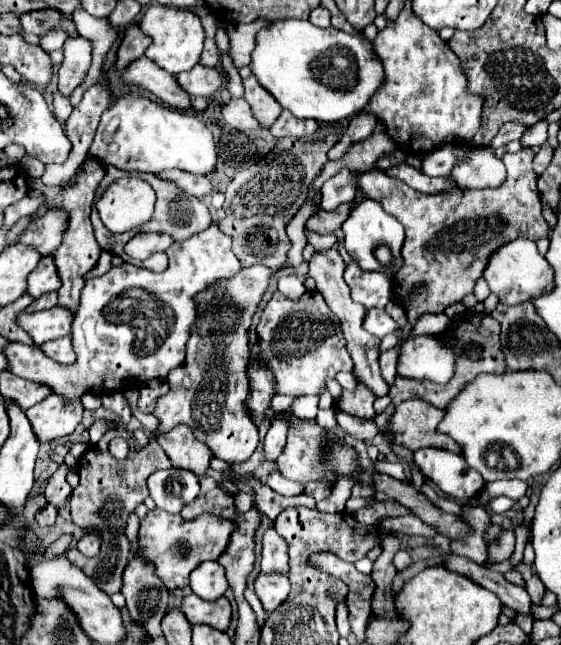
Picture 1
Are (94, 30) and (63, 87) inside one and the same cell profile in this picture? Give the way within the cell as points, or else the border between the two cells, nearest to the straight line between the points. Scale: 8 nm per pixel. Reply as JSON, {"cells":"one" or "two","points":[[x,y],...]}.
{"cells":"two","points":[[69,97],[74,92],[74,89],[84,80],[92,60],[90,41],[88,41],[88,38],[79,36]]}

